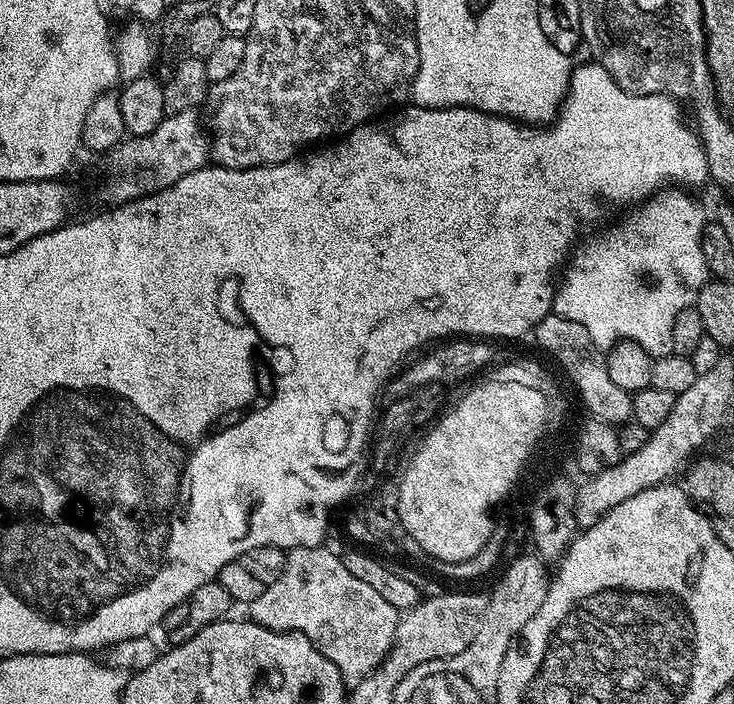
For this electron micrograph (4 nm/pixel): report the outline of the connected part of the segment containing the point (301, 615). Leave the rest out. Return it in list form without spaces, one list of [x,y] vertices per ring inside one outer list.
[[[293,548],[288,552],[286,558],[286,566],[282,570],[282,575],[278,577],[278,582],[270,582],[264,586],[262,594],[250,603],[250,616],[256,623],[266,626],[275,632],[300,632],[306,638],[310,638],[310,642],[315,648],[326,658],[330,658],[330,662],[334,662],[334,666],[338,666],[338,670],[342,674],[342,678],[349,685],[355,686],[359,680],[366,678],[378,665],[382,664],[388,657],[388,651],[392,649],[392,643],[396,637],[398,630],[398,622],[400,621],[401,609],[390,606],[390,602],[386,602],[386,598],[382,598],[382,594],[377,594],[375,590],[366,582],[362,582],[359,578],[354,578],[354,574],[350,574],[350,570],[346,570],[343,559],[341,557],[330,554],[330,550],[325,548]]]

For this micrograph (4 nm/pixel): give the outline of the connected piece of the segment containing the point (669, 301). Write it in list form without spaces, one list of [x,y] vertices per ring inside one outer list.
[[[680,186],[662,188],[659,192],[649,196],[648,199],[643,201],[639,206],[633,207],[631,211],[627,213],[629,216],[626,217],[617,228],[610,229],[605,236],[600,236],[597,240],[586,241],[587,239],[585,239],[583,243],[573,251],[570,259],[567,261],[566,267],[563,269],[562,277],[564,276],[564,281],[562,279],[559,281],[556,296],[552,299],[552,312],[557,316],[566,318],[570,322],[578,322],[578,326],[583,326],[586,334],[590,334],[590,342],[594,342],[594,346],[598,349],[607,350],[615,346],[615,344],[631,342],[640,344],[642,350],[646,350],[653,358],[665,355],[672,347],[670,333],[674,326],[674,318],[678,318],[678,314],[682,314],[682,310],[686,310],[695,305],[698,294],[710,279],[708,267],[706,266],[706,257],[702,255],[702,230],[706,223],[706,217],[704,217],[703,210],[700,209],[699,202],[692,196],[695,195],[689,194]]]

